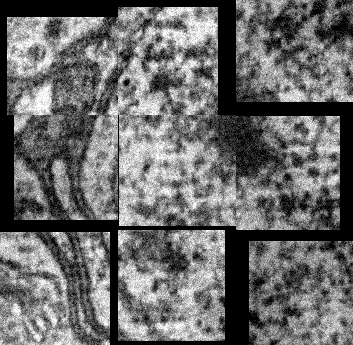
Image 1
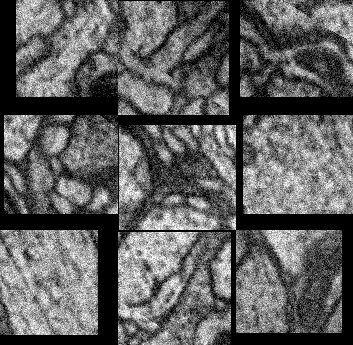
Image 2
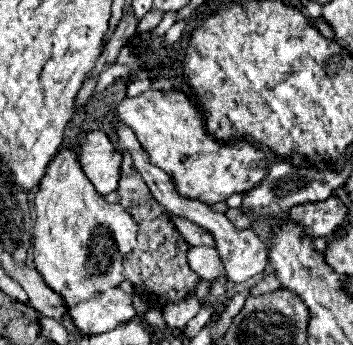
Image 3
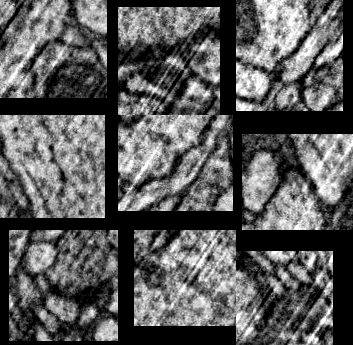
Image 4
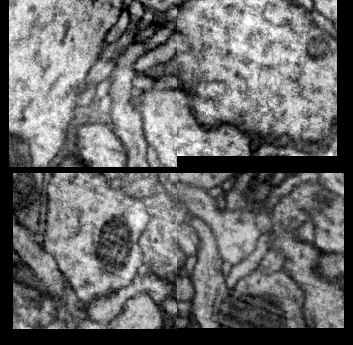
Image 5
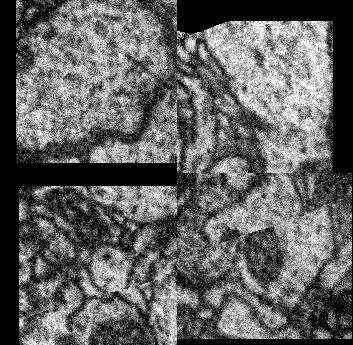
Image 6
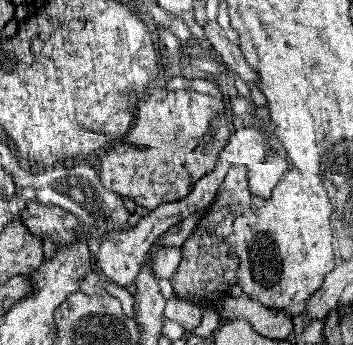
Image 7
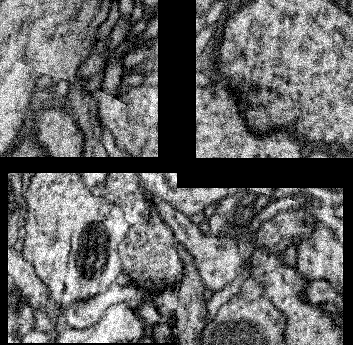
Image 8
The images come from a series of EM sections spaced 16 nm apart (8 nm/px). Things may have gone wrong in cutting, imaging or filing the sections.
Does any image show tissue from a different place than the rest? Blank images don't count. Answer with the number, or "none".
1

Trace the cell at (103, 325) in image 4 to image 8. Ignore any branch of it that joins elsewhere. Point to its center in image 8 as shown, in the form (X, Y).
(120, 323)

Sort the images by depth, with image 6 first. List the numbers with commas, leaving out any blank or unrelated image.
6, 5, 8, 7, 2, 4, 3

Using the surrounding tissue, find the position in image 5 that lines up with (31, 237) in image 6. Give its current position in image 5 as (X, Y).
(315, 202)

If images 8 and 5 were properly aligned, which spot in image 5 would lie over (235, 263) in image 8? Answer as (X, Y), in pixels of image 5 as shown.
(252, 236)

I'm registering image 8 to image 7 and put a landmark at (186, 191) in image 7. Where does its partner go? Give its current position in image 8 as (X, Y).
(170, 179)

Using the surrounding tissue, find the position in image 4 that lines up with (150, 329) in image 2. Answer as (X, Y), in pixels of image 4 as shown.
(133, 182)

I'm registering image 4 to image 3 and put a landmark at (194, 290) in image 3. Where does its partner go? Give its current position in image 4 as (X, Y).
(49, 286)

